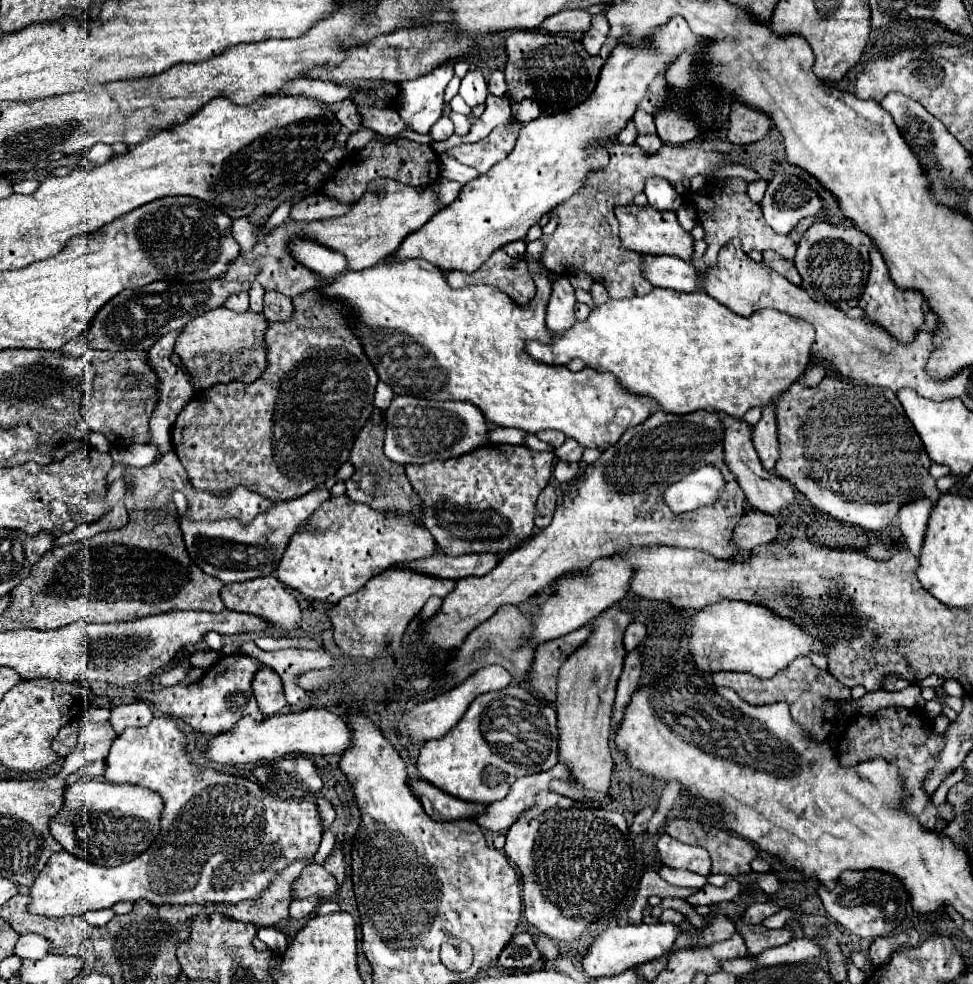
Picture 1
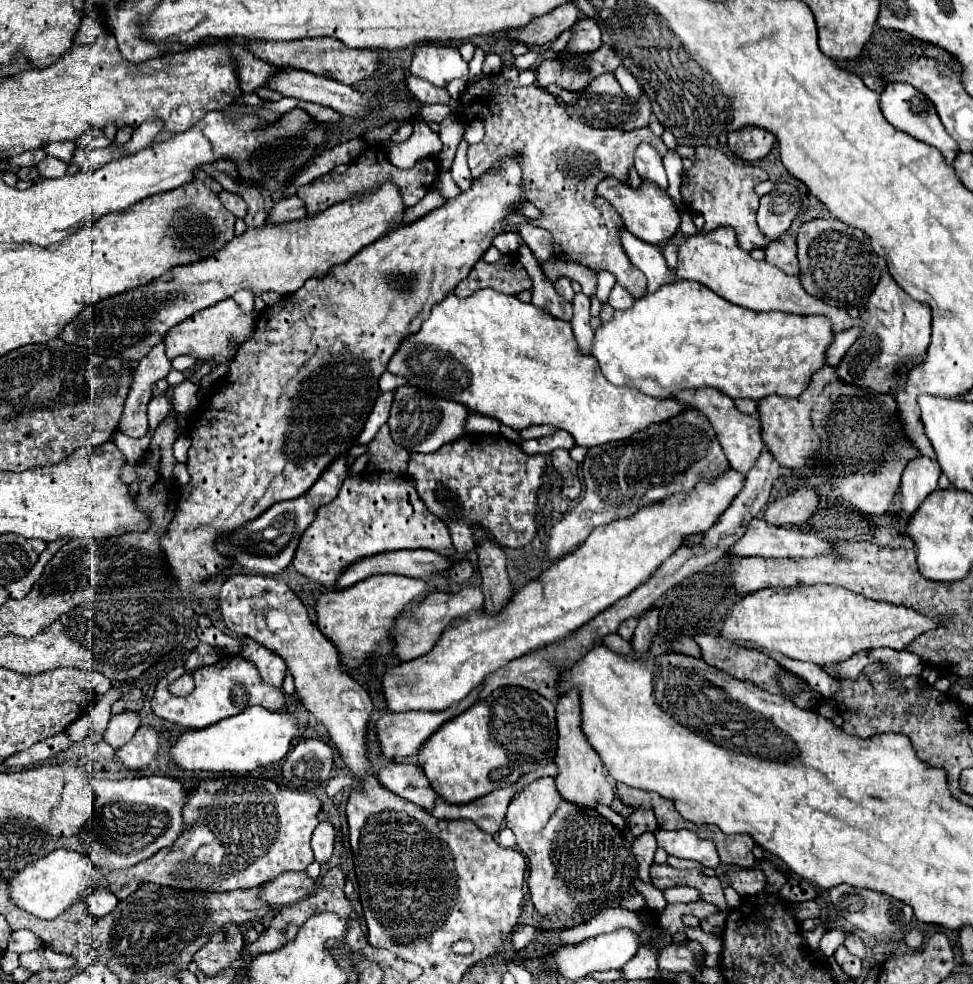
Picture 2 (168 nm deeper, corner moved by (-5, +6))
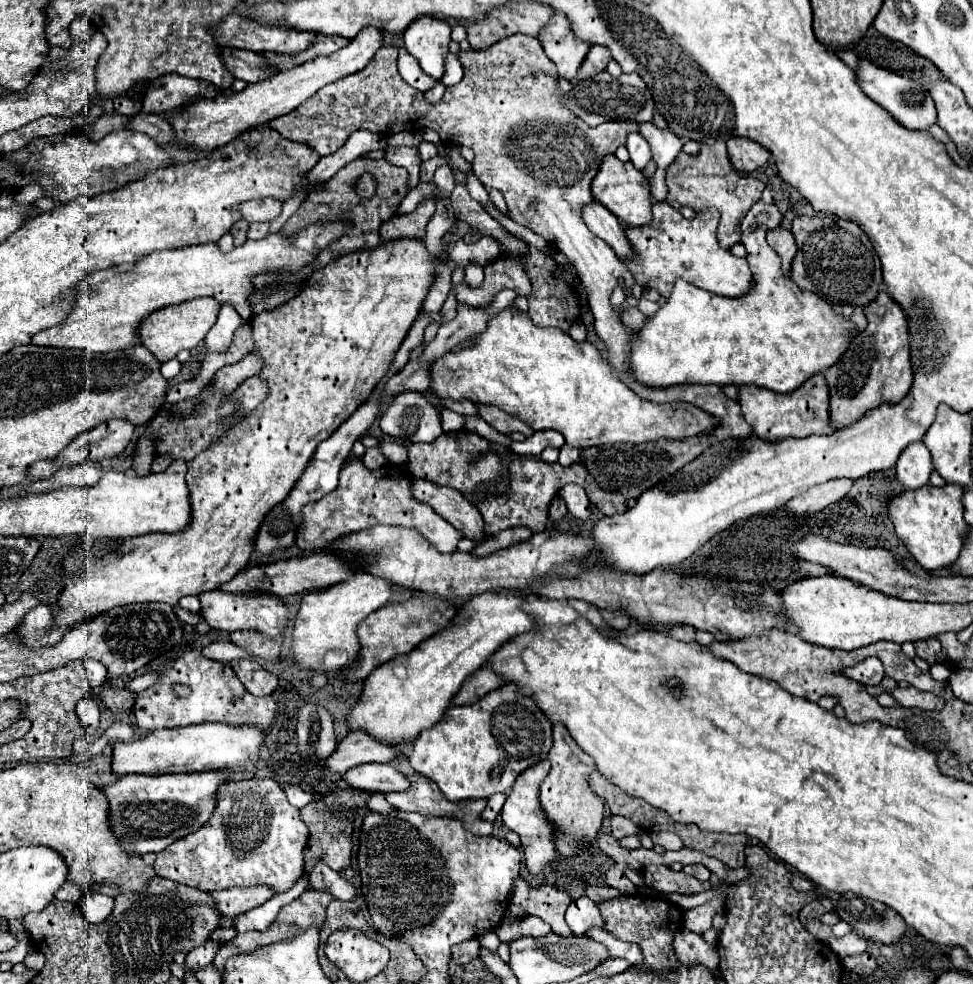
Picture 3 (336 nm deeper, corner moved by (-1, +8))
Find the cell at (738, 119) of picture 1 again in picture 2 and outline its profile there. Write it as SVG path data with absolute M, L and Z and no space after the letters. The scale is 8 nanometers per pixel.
M745 127L729 135L729 151L743 161L761 161L773 147L775 137L765 129Z

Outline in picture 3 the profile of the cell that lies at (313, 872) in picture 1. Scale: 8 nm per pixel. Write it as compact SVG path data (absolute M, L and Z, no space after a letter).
M253 885L253 887L233 887L233 889L215 891L213 899L215 899L217 907L221 909L221 915L235 917L235 915L241 915L249 909L261 907L273 895L275 895L273 889L263 887L263 885L257 885L257 887Z

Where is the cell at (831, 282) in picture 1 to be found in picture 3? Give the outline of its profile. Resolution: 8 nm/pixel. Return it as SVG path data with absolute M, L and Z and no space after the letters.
M815 215L815 217L819 217L819 219L811 219L811 217L795 217L793 219L791 233L797 241L797 255L795 255L793 267L791 267L793 281L799 285L799 289L811 291L811 293L819 295L821 299L825 299L827 303L835 303L835 305L845 305L845 303L867 305L867 303L871 303L877 297L883 279L881 279L881 261L869 241L869 237L853 221L845 221L845 219L839 219L833 215Z

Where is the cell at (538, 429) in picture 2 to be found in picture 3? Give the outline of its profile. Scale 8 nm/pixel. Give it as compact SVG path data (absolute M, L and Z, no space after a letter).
M477 405L477 407L479 407L481 417L483 417L493 429L497 429L497 431L503 433L503 435L521 433L521 435L525 435L525 437L531 437L531 435L535 433L531 427L527 427L527 425L521 423L519 419L507 415L505 411L501 411L501 409L493 407L493 405Z

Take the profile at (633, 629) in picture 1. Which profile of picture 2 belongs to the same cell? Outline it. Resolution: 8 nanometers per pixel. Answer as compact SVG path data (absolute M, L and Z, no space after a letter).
M629 617L629 619L621 621L617 633L619 633L623 639L631 639L631 637L633 637L633 631L635 631L635 627L637 627L637 621L639 621L639 617Z

